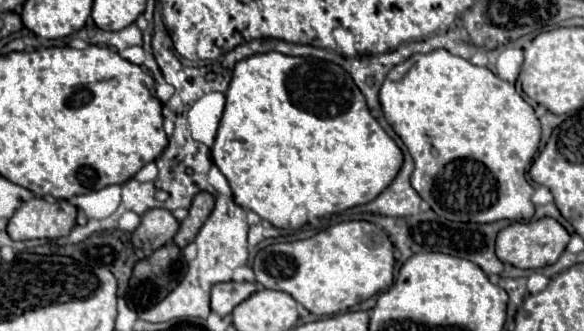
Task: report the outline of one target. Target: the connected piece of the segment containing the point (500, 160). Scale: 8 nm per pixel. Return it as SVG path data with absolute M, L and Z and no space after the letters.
M439 48L439 50L433 50L429 54L413 54L409 60L405 60L403 64L395 66L383 86L381 86L381 92L379 92L379 102L381 102L381 108L383 108L383 114L389 122L389 126L395 130L395 134L403 140L403 144L407 146L409 154L413 156L413 162L415 162L415 172L411 176L411 186L419 192L419 196L433 208L435 214L447 218L447 220L455 220L455 222L497 222L497 220L529 220L533 216L533 202L531 202L531 196L533 196L533 186L527 182L525 178L525 172L527 168L531 166L531 160L539 148L539 138L541 138L541 124L535 116L535 110L521 98L521 94L515 90L513 84L501 80L499 76L495 76L489 68L481 68L481 66L475 66L471 64L469 60L461 58L461 56L455 56L451 52L447 52L445 48Z

